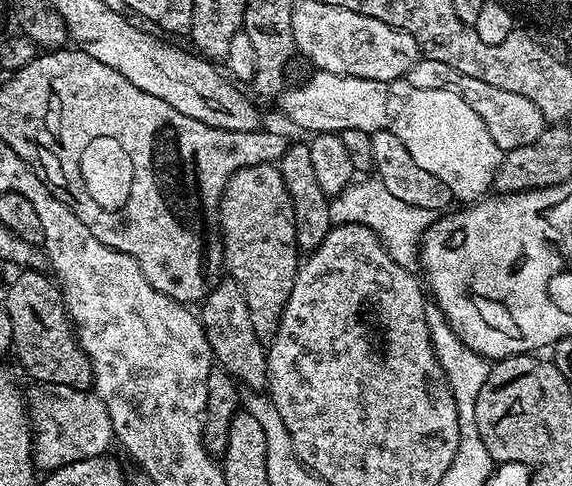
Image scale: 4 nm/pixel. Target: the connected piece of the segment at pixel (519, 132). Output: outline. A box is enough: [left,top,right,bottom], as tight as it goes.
[405,57,545,151]

